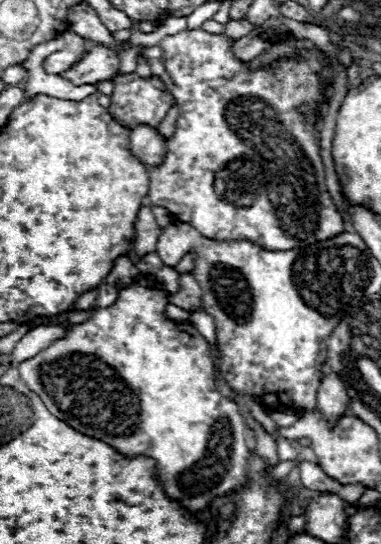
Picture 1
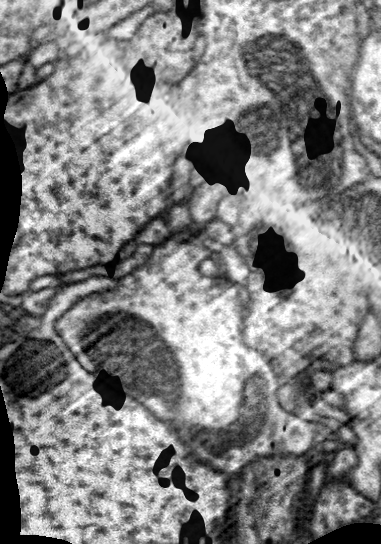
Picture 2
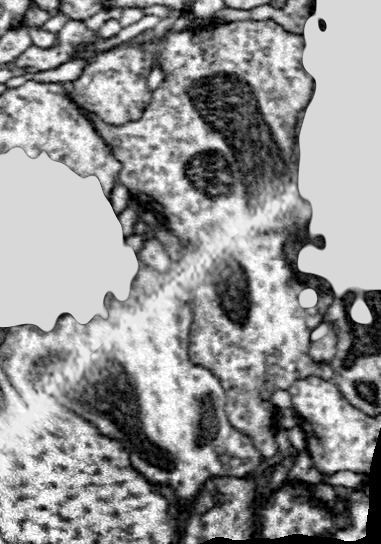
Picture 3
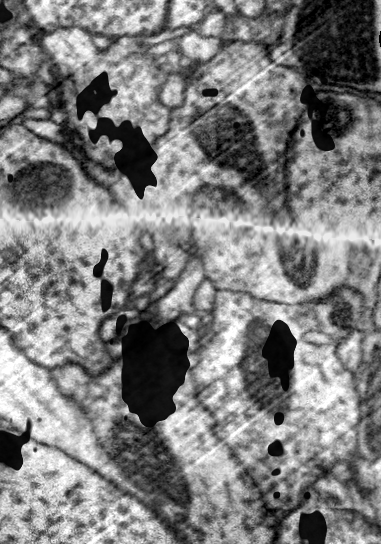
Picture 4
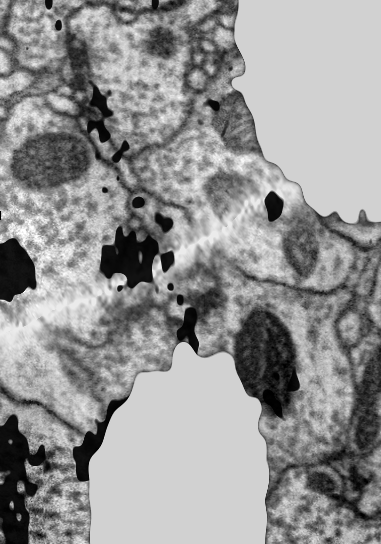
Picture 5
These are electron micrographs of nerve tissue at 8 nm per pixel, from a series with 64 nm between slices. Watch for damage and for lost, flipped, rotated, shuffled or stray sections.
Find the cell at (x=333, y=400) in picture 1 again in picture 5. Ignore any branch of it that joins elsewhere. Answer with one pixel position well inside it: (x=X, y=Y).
(x=349, y=327)

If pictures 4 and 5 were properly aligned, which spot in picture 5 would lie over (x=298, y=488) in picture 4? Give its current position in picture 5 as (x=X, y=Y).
(x=285, y=469)

